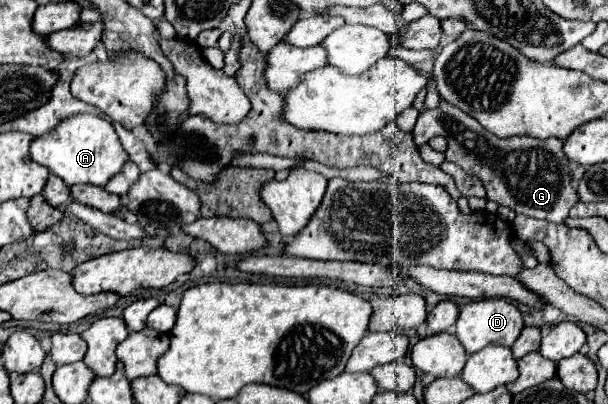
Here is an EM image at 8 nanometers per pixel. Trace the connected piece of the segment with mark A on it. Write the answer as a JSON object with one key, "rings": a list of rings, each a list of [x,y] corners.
{"rings":[[[72,115],[62,121],[56,131],[36,137],[32,143],[32,159],[48,167],[50,173],[64,179],[68,185],[90,183],[104,187],[128,161],[114,127],[110,121],[96,115]]]}

